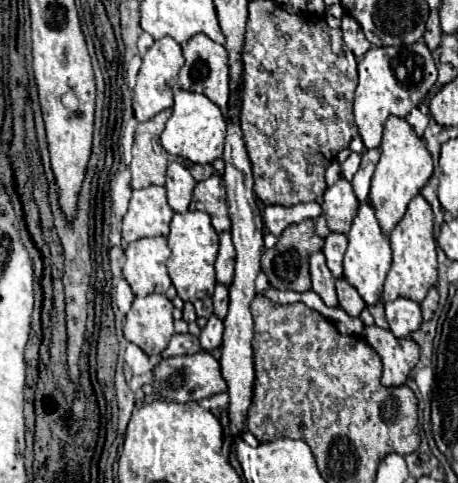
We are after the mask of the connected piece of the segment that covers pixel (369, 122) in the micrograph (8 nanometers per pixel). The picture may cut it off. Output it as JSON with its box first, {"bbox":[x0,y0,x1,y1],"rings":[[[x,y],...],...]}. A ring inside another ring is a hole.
{"bbox":[354,40,436,148],"rings":[[[424,40],[410,46],[372,46],[358,62],[358,86],[354,98],[354,118],[364,140],[364,146],[378,148],[384,122],[390,114],[404,118],[410,108],[416,108],[436,82],[436,62]]]}

